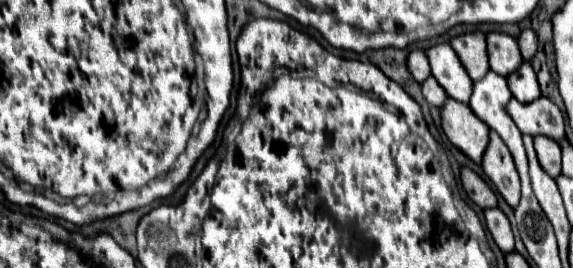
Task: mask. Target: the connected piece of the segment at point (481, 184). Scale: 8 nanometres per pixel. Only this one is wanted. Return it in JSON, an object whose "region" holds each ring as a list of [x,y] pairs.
{"region":[[[460,168],[460,182],[468,194],[468,198],[480,206],[480,208],[494,208],[496,206],[496,194],[490,190],[490,186],[470,168]]]}

